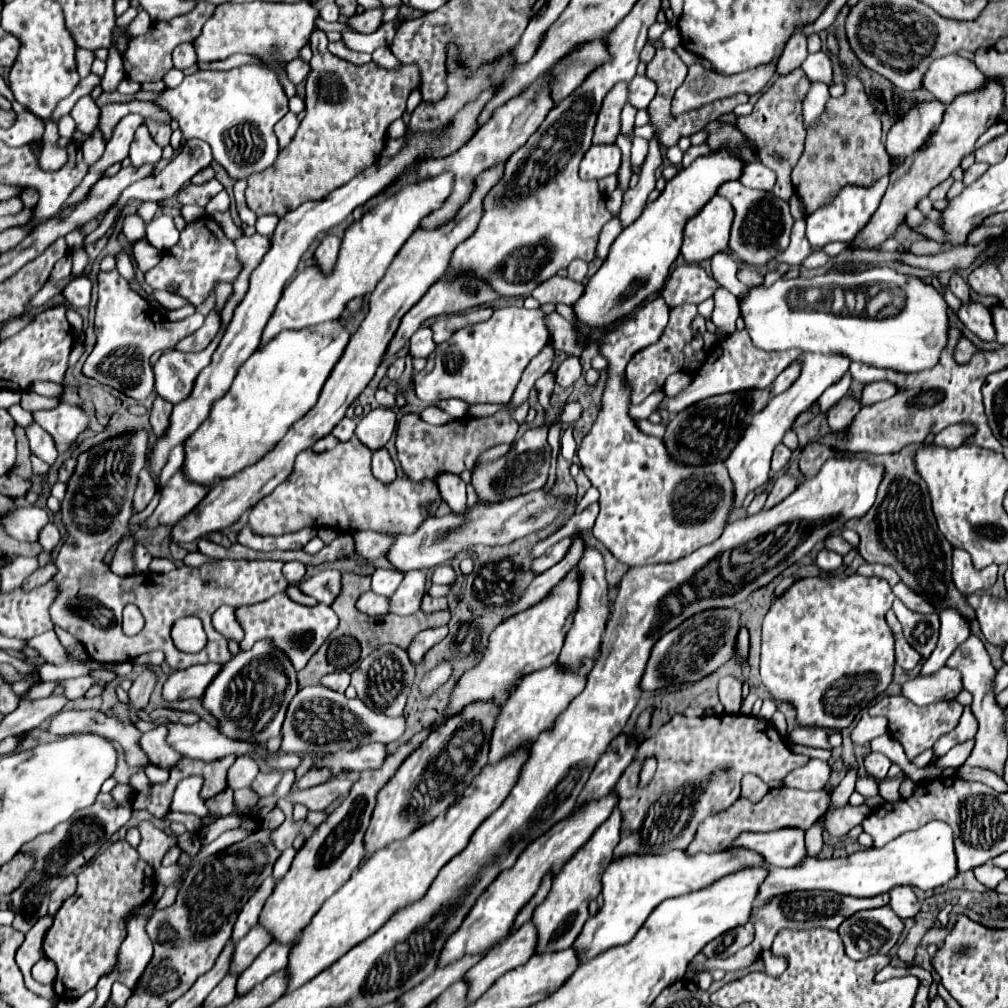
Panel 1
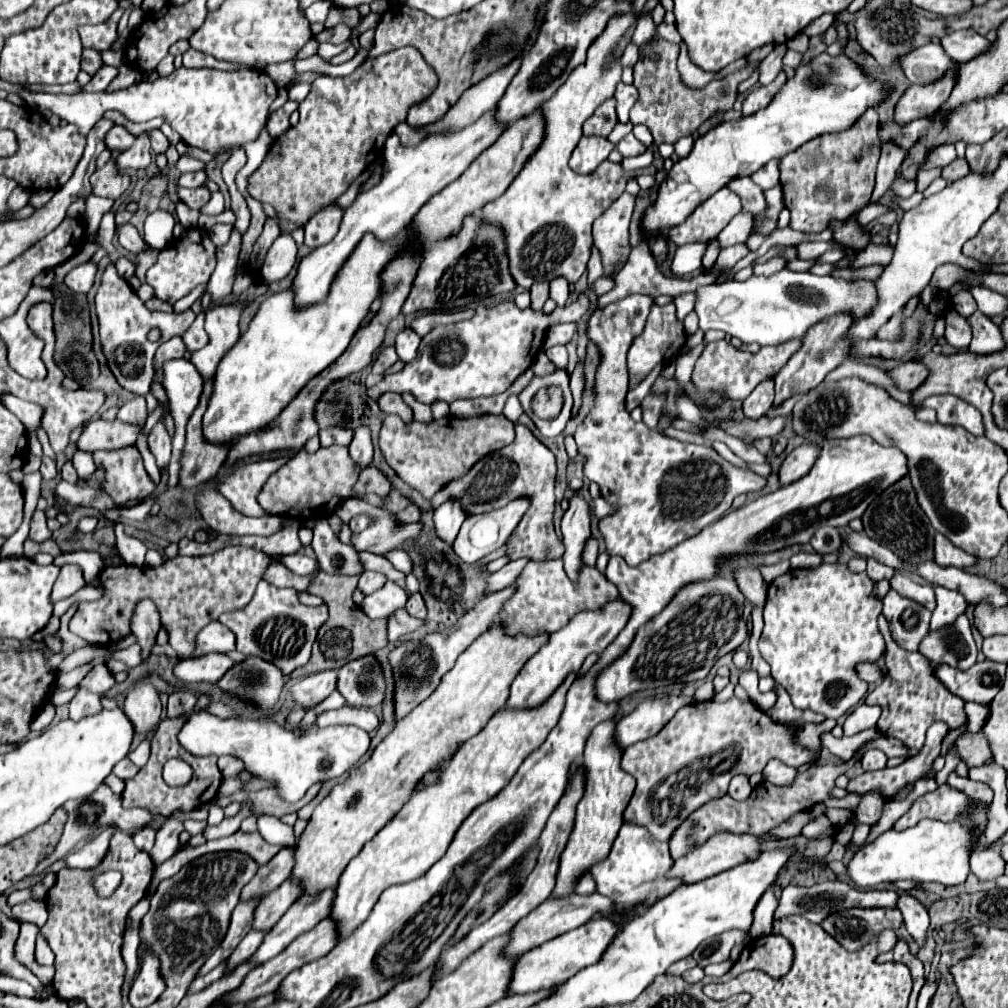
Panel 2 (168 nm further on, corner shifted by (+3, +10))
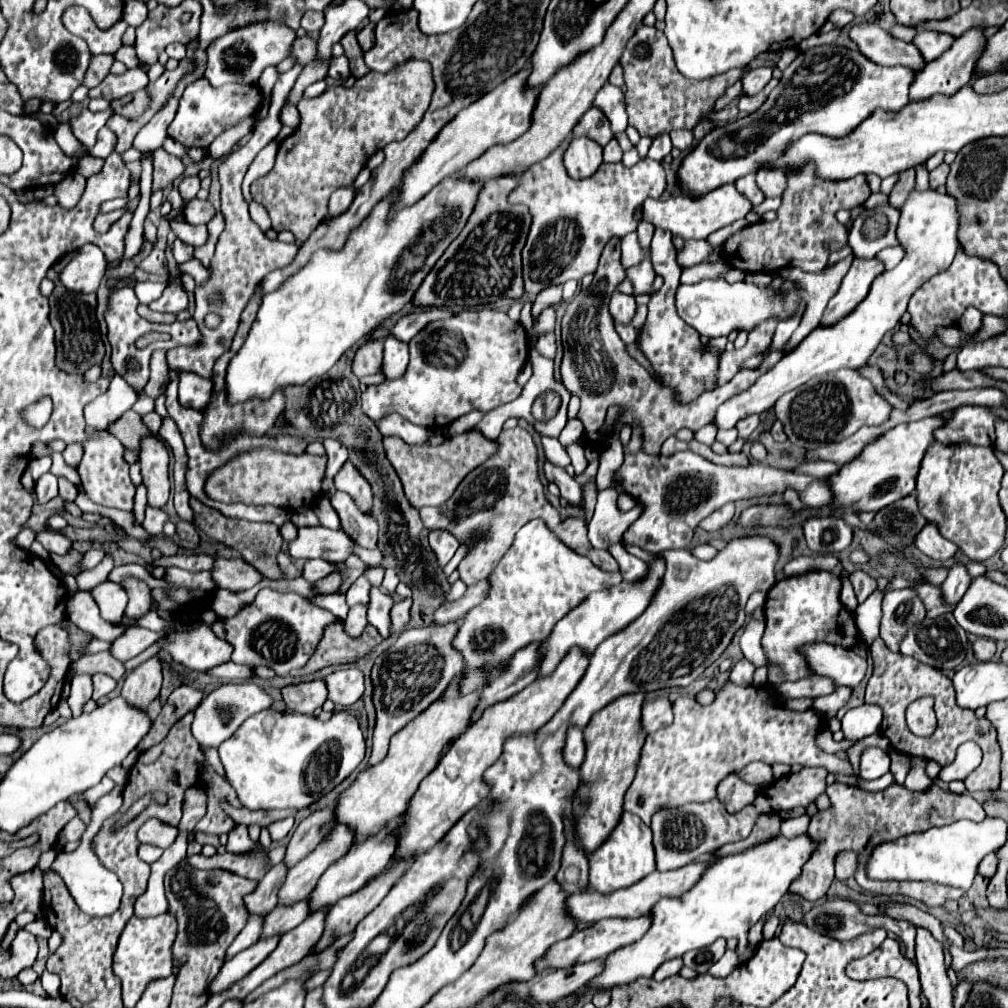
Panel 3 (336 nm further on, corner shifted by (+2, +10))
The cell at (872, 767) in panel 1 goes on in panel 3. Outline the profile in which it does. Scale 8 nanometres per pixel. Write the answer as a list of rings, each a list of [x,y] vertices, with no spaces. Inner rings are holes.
[[[867,748],[861,756],[861,776],[865,780],[875,780],[889,772],[889,754],[881,748]]]

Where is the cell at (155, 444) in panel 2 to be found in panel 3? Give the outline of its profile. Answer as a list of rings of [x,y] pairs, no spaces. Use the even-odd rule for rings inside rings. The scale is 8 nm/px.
[[[141,444],[141,474],[149,490],[147,504],[165,506],[169,498],[169,452],[165,444]]]

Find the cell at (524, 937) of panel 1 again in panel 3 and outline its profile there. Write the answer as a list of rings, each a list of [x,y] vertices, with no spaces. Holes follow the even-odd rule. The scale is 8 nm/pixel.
[[[691,862],[687,866],[681,866],[677,870],[667,870],[667,872],[651,872],[649,876],[645,876],[643,880],[639,880],[637,884],[617,890],[613,894],[601,894],[595,890],[587,890],[581,894],[571,894],[567,898],[567,910],[571,912],[571,918],[575,918],[577,922],[587,922],[593,924],[597,920],[603,918],[641,918],[643,914],[647,914],[659,900],[663,898],[677,898],[685,892],[689,892],[699,878],[703,876],[703,872],[709,868],[709,862]]]

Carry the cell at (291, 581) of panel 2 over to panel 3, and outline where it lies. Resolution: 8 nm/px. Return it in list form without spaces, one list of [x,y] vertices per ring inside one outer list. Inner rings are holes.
[[[241,556],[239,558],[221,558],[215,562],[213,574],[217,578],[219,588],[229,588],[229,590],[247,590],[257,586],[263,580],[263,574],[249,562],[245,562]]]

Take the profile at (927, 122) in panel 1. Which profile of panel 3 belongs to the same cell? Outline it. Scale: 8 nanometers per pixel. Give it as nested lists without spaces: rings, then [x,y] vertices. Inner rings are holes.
[[[969,30],[967,34],[961,34],[953,46],[941,54],[939,60],[933,60],[929,62],[923,72],[919,72],[911,84],[911,90],[909,90],[909,100],[923,100],[923,98],[931,98],[935,94],[955,94],[955,90],[961,90],[969,80],[971,80],[971,74],[975,70],[975,62],[977,62],[977,56],[983,52],[985,48],[985,36],[981,30]]]

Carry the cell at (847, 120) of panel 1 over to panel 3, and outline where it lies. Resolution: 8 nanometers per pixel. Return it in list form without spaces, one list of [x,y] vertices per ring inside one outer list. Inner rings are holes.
[[[813,164],[797,170],[787,170],[787,190],[777,210],[777,220],[751,224],[733,234],[723,256],[733,268],[747,272],[773,272],[785,266],[797,266],[807,272],[817,272],[827,266],[827,256],[847,246],[847,230],[837,222],[835,214],[841,208],[857,208],[871,196],[871,188],[863,174],[849,180],[825,180]]]

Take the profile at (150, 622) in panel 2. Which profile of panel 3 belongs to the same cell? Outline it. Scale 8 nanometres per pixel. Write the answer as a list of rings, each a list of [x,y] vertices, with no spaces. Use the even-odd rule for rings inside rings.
[[[127,578],[123,582],[123,588],[129,594],[129,604],[125,608],[125,616],[129,616],[131,620],[137,620],[137,618],[145,616],[151,610],[151,606],[153,606],[153,598],[151,598],[149,586],[139,582],[139,580]]]

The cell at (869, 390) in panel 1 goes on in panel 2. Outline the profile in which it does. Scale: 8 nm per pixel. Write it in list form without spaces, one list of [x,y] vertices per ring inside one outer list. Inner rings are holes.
[[[900,362],[896,368],[890,370],[890,376],[894,376],[894,382],[900,390],[914,392],[928,378],[928,372],[918,362]]]

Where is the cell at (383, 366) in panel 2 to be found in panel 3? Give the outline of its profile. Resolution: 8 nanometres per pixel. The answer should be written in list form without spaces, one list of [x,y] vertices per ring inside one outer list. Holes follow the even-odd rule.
[[[383,340],[365,342],[353,360],[353,372],[363,378],[369,374],[377,374],[383,366]]]

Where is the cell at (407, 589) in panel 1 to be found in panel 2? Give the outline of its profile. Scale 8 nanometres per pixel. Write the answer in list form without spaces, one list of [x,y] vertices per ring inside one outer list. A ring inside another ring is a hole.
[[[386,582],[384,588],[366,596],[360,602],[360,608],[368,618],[386,618],[396,608],[402,608],[406,600],[408,600],[408,592],[404,588],[400,588],[394,582]]]

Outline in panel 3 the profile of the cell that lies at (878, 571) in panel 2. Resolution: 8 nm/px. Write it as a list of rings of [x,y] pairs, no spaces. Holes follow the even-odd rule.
[[[855,570],[855,572],[851,572],[849,578],[853,582],[853,588],[855,588],[855,594],[857,594],[859,602],[863,602],[877,588],[877,578],[867,574],[865,570]]]

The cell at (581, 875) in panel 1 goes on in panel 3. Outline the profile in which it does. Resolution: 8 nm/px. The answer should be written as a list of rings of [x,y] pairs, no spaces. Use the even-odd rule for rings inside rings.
[[[629,694],[621,696],[615,702],[607,704],[601,712],[597,712],[589,724],[583,728],[585,736],[585,762],[579,768],[579,790],[575,796],[575,836],[581,842],[581,848],[591,854],[595,852],[607,836],[615,830],[623,816],[623,800],[627,788],[635,778],[635,766],[639,760],[639,750],[645,742],[645,732],[641,730],[641,704],[645,694]]]

